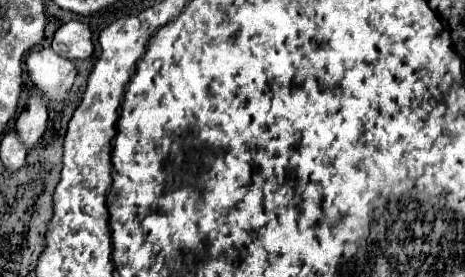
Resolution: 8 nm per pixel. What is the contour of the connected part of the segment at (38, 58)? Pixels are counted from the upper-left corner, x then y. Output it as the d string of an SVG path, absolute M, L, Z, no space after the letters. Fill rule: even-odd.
M50 46L32 50L26 60L30 80L46 96L62 100L72 88L76 66L72 60L58 56Z

